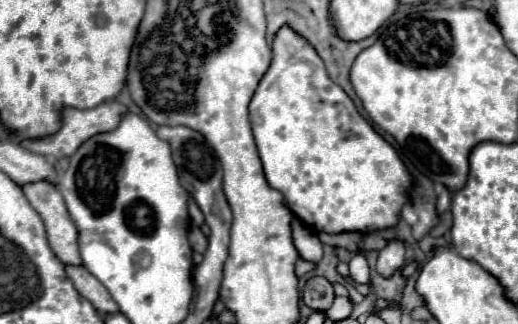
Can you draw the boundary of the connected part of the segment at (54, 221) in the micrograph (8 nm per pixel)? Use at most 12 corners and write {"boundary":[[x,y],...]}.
{"boundary":[[21,185],[45,223],[49,247],[65,265],[81,265],[77,231],[59,185]]}

